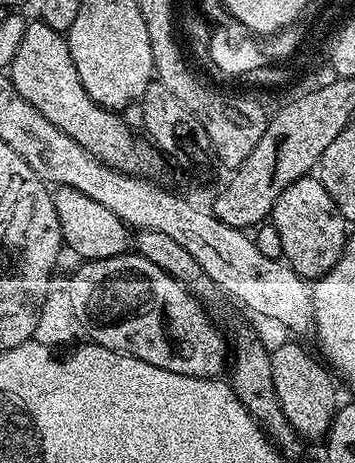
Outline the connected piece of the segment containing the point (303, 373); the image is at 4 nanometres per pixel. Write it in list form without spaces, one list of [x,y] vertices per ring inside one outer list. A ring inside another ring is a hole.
[[[292,343],[296,344],[280,344],[276,349],[271,349],[270,378],[274,378],[274,394],[278,394],[278,406],[282,408],[282,414],[286,414],[290,426],[301,441],[323,441],[327,437],[338,407],[336,388],[332,385],[334,378],[330,372],[328,374],[324,370],[325,365],[315,355],[312,357],[300,345],[303,343]]]

